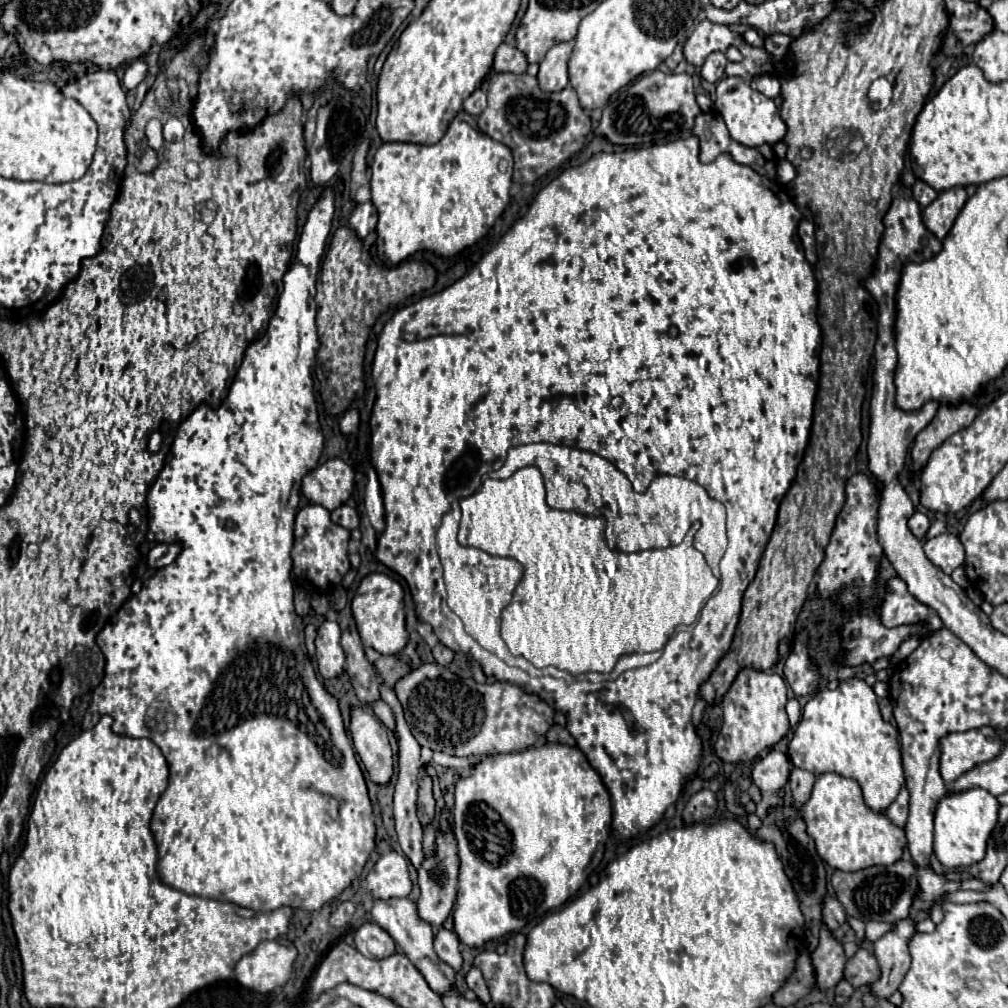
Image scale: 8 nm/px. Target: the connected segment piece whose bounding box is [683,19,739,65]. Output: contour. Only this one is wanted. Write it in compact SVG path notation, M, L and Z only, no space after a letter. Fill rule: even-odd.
M703 19L685 39L683 57L691 65L701 65L709 53L725 51L729 45L735 45L737 39L737 33L733 33L727 25L717 25Z

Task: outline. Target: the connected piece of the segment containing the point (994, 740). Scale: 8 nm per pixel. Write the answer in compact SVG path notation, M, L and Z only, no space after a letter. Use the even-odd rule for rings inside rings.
M993 727L971 729L963 733L949 733L941 741L939 773L947 787L975 765L999 755L1003 743Z

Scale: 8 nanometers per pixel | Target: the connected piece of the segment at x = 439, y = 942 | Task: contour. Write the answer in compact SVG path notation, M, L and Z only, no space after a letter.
M445 927L437 929L437 933L435 933L435 953L439 955L441 961L449 963L455 971L461 969L463 957L459 953L459 939L453 931L449 931Z

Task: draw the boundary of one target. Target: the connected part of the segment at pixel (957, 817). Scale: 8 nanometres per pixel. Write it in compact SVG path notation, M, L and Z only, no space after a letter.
M973 787L967 791L955 791L939 799L935 809L933 853L945 867L969 867L985 857L987 837L997 823L999 801L985 789Z

